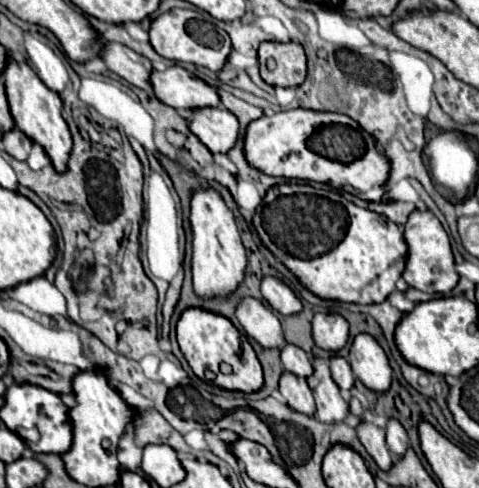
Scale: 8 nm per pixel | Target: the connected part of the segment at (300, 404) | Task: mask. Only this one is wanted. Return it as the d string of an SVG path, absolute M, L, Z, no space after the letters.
M283 372L281 382L279 382L279 392L283 394L283 398L287 400L287 404L301 412L301 414L315 414L315 400L311 394L311 388L307 386L307 382L303 378L297 378L289 372Z

